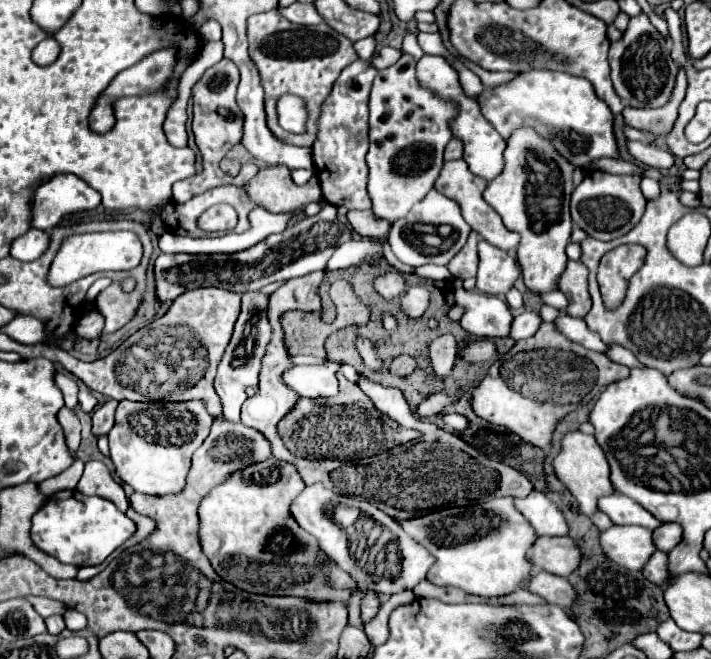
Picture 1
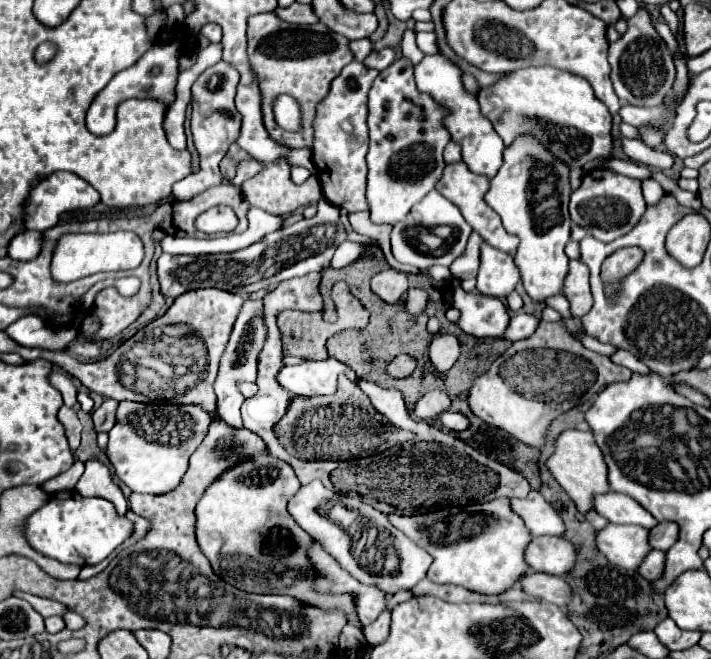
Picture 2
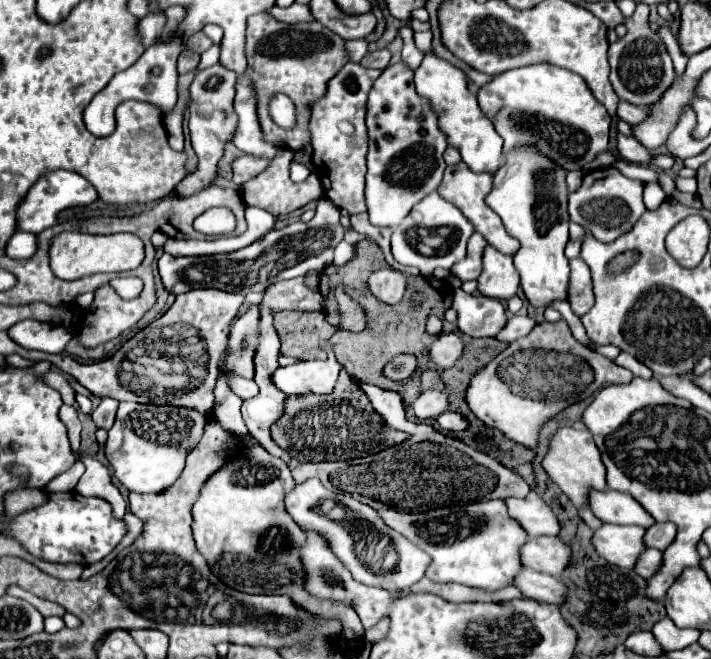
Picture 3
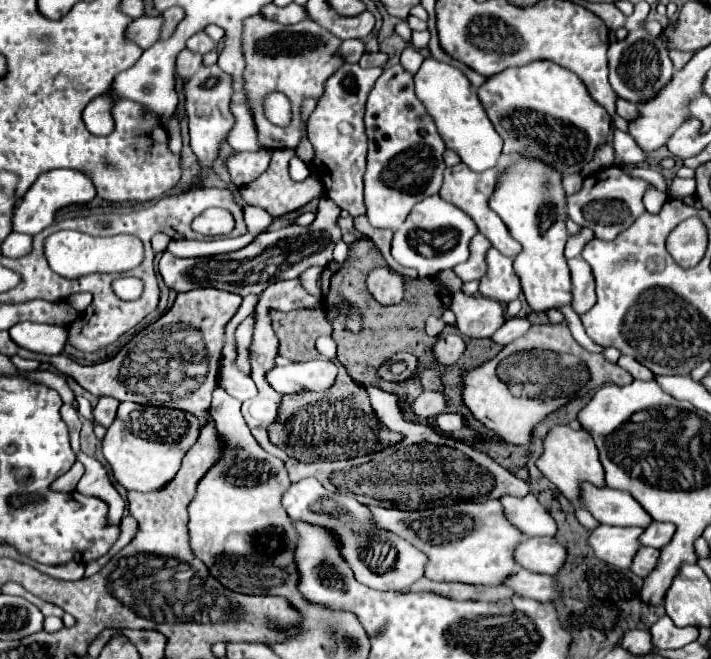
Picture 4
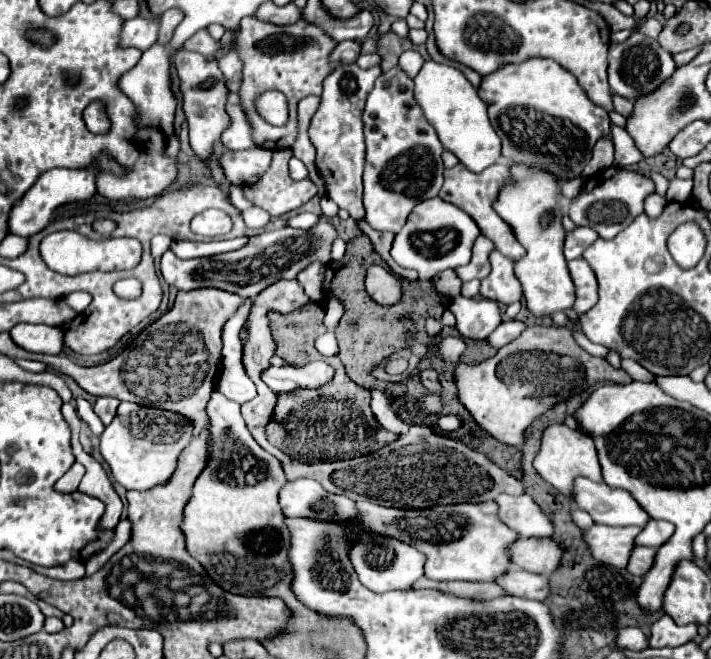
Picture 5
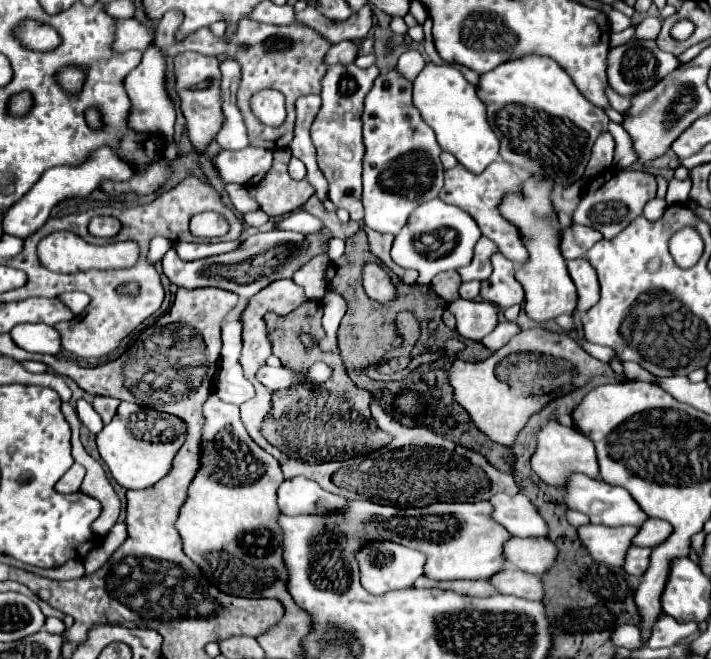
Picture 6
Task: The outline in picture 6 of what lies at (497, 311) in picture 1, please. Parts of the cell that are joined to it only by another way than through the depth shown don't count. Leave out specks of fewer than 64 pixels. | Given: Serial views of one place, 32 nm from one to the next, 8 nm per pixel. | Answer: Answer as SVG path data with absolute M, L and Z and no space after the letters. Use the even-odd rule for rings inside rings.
M458 298L448 310L456 316L456 332L466 340L482 340L498 324L496 306L482 300Z

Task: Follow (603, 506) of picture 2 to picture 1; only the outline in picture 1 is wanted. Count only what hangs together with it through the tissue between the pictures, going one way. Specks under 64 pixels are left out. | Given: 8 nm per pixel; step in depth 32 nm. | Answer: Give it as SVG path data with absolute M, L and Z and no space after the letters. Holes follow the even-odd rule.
M618 492L598 498L598 510L604 512L614 524L638 524L648 530L654 530L662 524L648 510L640 508L640 504L636 504L632 498Z

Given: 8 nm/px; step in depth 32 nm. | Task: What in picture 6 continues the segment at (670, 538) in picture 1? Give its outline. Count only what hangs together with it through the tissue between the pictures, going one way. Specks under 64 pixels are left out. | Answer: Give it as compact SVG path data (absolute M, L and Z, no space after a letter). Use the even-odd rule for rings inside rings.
M648 518L642 526L640 532L632 538L632 544L636 546L648 546L654 548L654 544L660 544L666 540L666 536L672 532L672 526L660 518Z

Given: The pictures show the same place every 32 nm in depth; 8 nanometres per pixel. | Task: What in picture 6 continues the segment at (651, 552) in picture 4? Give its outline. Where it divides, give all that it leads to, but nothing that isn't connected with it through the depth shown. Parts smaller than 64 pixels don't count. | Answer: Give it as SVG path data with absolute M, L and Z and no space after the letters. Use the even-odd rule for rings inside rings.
M630 546L624 558L624 572L632 574L632 576L642 576L644 568L648 568L648 560L650 560L650 552L652 548L640 548L640 546Z

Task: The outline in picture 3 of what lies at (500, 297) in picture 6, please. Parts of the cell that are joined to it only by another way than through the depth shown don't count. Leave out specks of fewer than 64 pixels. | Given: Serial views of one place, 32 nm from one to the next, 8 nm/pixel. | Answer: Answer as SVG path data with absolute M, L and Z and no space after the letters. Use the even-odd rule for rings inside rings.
M488 246L484 250L484 270L478 278L478 290L480 294L502 302L514 298L520 290L520 278L512 266L512 256L504 256Z

